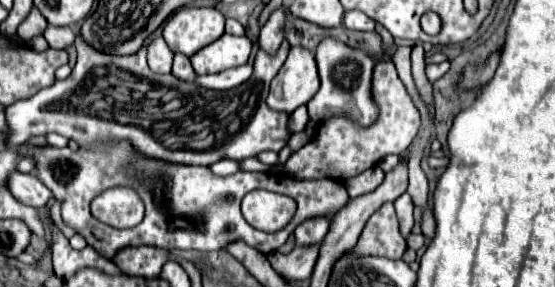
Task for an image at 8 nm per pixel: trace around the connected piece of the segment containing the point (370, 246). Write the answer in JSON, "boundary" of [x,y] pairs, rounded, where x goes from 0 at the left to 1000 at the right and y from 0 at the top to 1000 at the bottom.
{"boundary":[[[695,704],[681,739],[674,739],[641,850],[645,892],[688,892],[703,906],[721,906],[732,871],[732,843],[717,794],[717,760],[710,711]]]}

